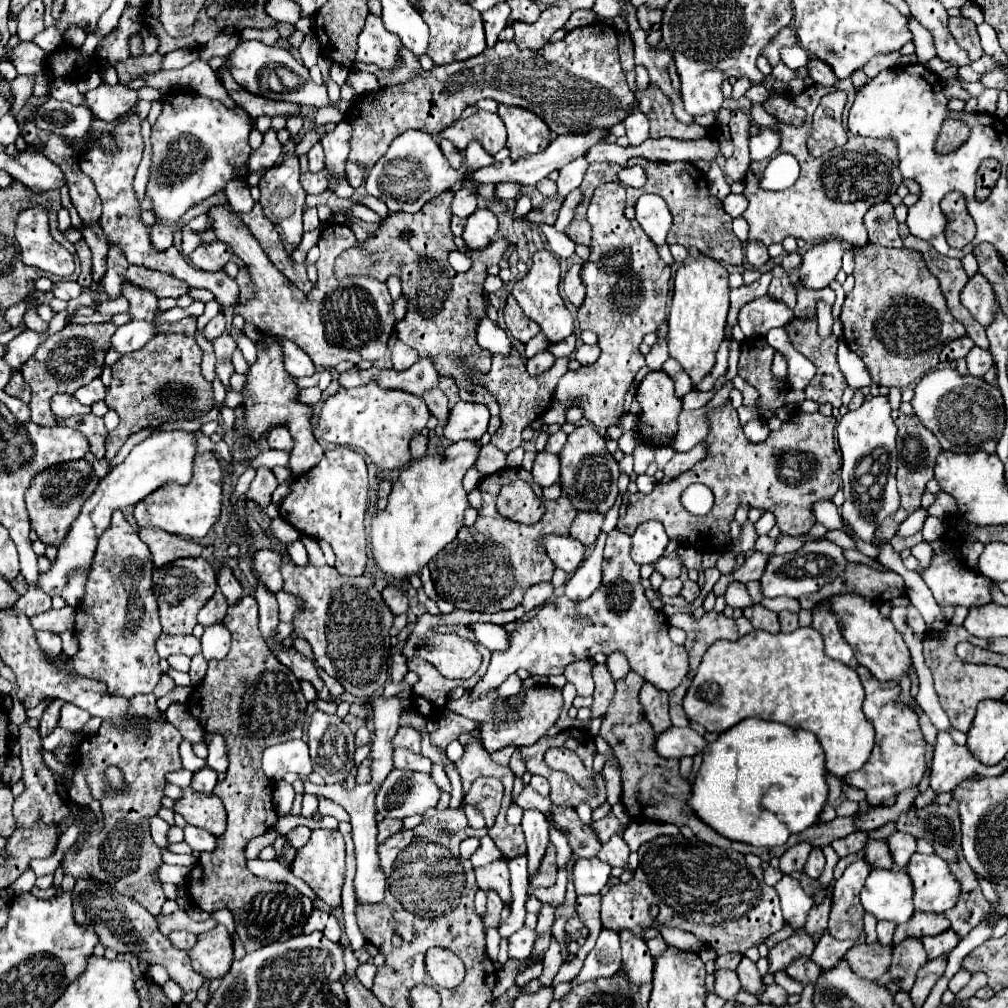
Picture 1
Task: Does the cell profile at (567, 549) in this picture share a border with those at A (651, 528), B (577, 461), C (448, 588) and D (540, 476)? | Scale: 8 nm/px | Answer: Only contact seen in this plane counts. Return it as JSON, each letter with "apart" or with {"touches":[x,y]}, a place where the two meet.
{"A":"apart","B":"apart","C":{"touches":[544,548]},"D":"apart"}

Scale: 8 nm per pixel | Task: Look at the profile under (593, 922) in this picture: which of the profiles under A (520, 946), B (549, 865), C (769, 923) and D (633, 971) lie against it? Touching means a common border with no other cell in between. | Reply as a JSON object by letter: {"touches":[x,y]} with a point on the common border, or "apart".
{"A":"apart","B":"apart","C":{"touches":[600,913]},"D":"apart"}

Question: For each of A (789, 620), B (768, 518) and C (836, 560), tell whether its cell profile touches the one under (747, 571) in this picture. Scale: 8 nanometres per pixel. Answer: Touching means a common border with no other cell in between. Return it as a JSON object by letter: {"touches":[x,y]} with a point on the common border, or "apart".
{"A":"apart","B":"apart","C":{"touches":[764,568]}}

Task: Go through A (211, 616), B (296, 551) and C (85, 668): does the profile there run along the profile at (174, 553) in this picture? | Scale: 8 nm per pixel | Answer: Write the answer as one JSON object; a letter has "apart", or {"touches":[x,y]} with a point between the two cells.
{"A":"apart","B":"apart","C":{"touches":[147,547]}}

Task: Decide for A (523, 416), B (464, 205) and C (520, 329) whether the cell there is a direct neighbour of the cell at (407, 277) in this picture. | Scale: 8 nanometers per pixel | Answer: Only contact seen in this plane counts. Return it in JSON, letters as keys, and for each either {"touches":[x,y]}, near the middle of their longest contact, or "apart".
{"A":{"touches":[489,370]},"B":{"touches":[450,205]},"C":"apart"}

